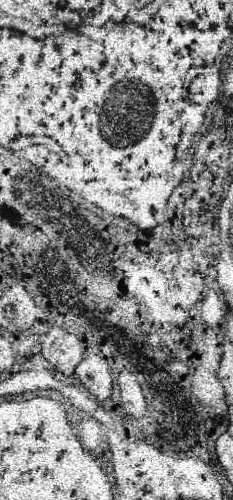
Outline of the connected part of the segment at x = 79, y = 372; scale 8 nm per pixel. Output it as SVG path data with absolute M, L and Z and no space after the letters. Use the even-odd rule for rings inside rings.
M88 354L74 370L74 376L100 400L112 392L112 368L104 356Z

